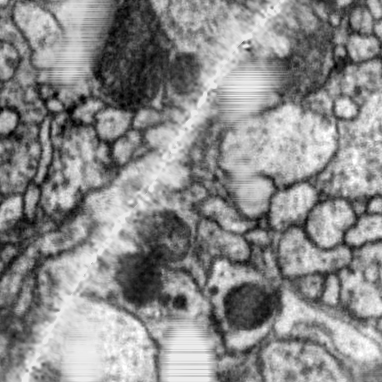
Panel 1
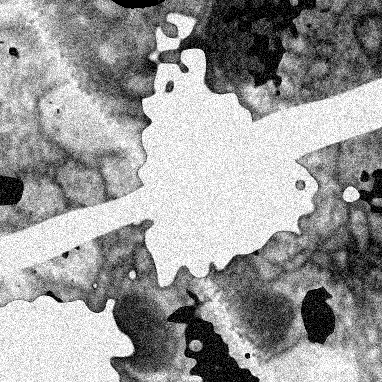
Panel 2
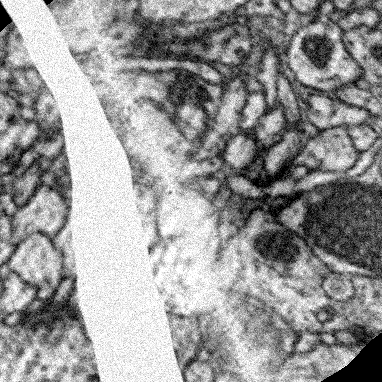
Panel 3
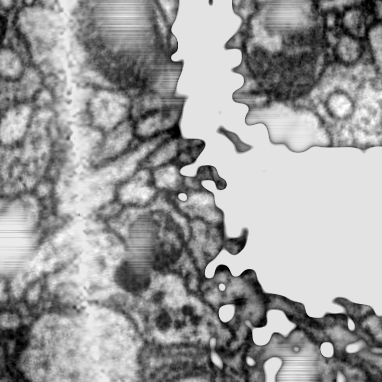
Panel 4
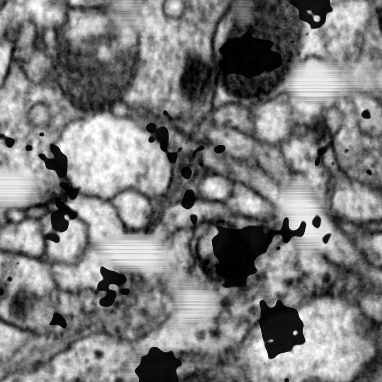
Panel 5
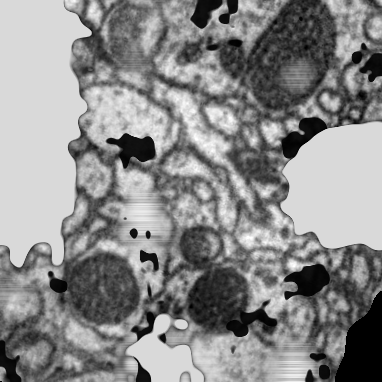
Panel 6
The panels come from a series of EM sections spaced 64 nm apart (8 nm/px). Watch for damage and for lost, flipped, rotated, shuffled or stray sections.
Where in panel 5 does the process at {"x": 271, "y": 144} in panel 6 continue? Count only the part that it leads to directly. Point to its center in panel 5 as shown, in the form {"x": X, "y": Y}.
{"x": 279, "y": 125}

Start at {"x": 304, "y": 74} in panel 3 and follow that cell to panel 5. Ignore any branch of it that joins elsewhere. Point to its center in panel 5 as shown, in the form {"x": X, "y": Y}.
{"x": 351, "y": 200}

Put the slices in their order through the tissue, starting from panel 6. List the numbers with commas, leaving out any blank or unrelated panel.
6, 2, 1, 4, 5, 3

